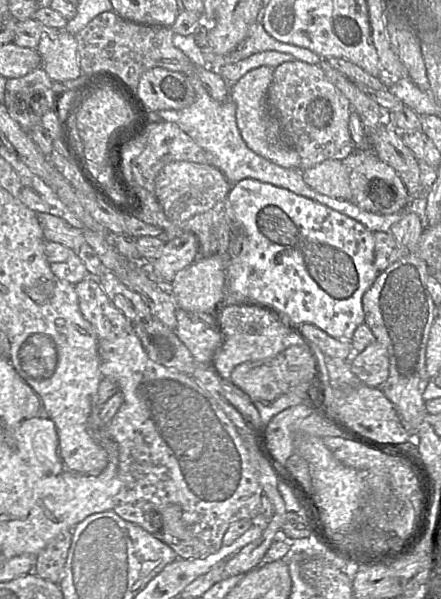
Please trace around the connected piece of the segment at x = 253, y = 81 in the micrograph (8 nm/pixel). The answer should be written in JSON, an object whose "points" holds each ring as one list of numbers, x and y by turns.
{"points":[[268,66,252,69,230,86,229,98,236,105,236,124,242,139,254,153,281,167,300,169,298,153,283,138,268,108,267,94,272,70]]}

